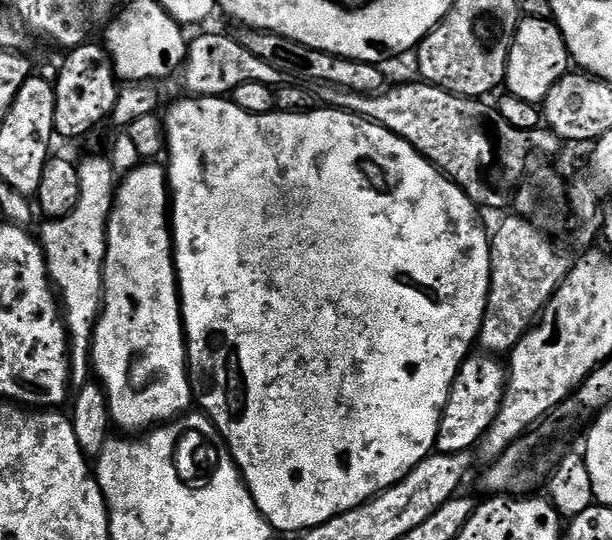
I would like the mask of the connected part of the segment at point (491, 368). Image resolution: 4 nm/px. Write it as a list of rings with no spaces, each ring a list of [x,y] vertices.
[[[491,353],[476,354],[469,354],[456,375],[436,438],[435,450],[439,454],[453,455],[459,451],[471,452],[498,417],[498,409],[504,400],[504,392],[509,386],[505,364]]]

